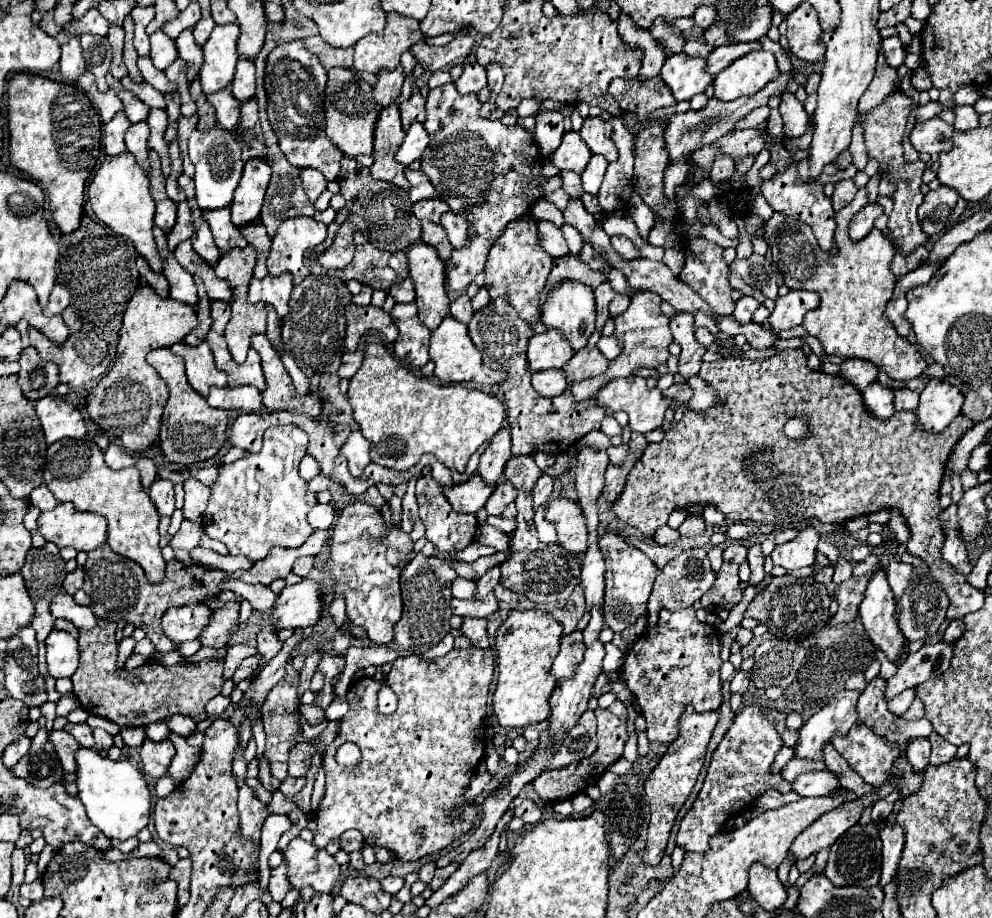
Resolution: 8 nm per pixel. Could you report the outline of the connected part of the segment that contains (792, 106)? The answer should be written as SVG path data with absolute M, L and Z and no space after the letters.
M783 92L781 94L781 104L779 104L779 112L783 116L783 128L785 128L785 136L787 138L795 138L795 136L801 136L811 118L809 114L805 112L803 104L795 98L795 94L791 92Z

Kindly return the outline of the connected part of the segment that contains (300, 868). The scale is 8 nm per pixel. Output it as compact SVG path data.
M293 838L285 850L281 850L287 862L287 880L293 888L311 886L315 892L329 894L339 878L339 864L325 850L319 850L313 842Z

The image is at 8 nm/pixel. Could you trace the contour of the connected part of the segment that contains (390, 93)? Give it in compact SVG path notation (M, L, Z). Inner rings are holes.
M397 66L395 70L387 72L381 70L377 72L377 82L373 84L373 98L379 106L389 106L391 102L397 100L397 96L401 94L401 84L403 84L405 76L403 76L403 68Z

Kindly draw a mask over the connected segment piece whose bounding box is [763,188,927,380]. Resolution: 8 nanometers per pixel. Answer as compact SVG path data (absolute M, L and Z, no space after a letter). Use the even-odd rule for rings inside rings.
M859 188L853 202L837 212L841 214L841 218L837 218L835 246L829 252L823 252L819 248L809 224L793 220L793 216L787 216L783 212L773 212L773 216L765 220L763 238L771 248L773 264L783 274L785 284L789 288L815 290L819 294L821 306L807 312L803 326L811 336L819 338L827 354L863 358L879 366L893 380L911 380L917 378L917 370L923 372L927 368L927 362L917 360L919 350L905 338L901 338L883 314L883 308L893 294L893 284L897 282L889 268L895 254L893 242L879 230L871 230L859 242L853 242L849 238L849 216L859 212L859 208L865 204L867 188Z

